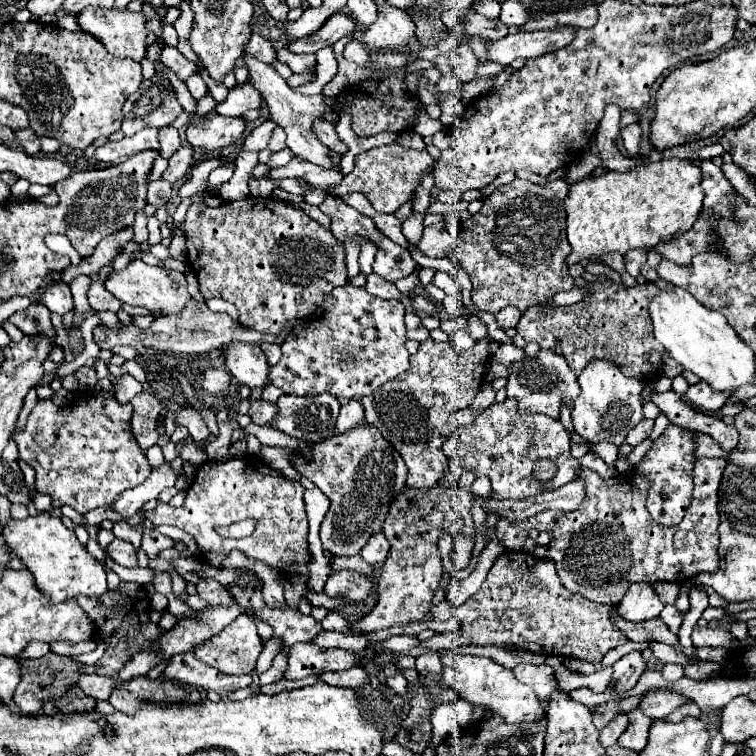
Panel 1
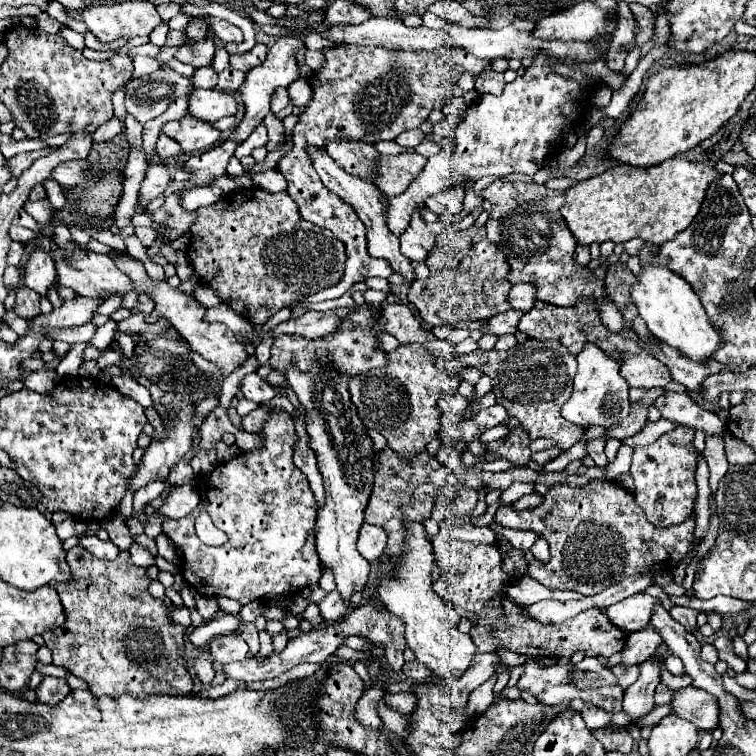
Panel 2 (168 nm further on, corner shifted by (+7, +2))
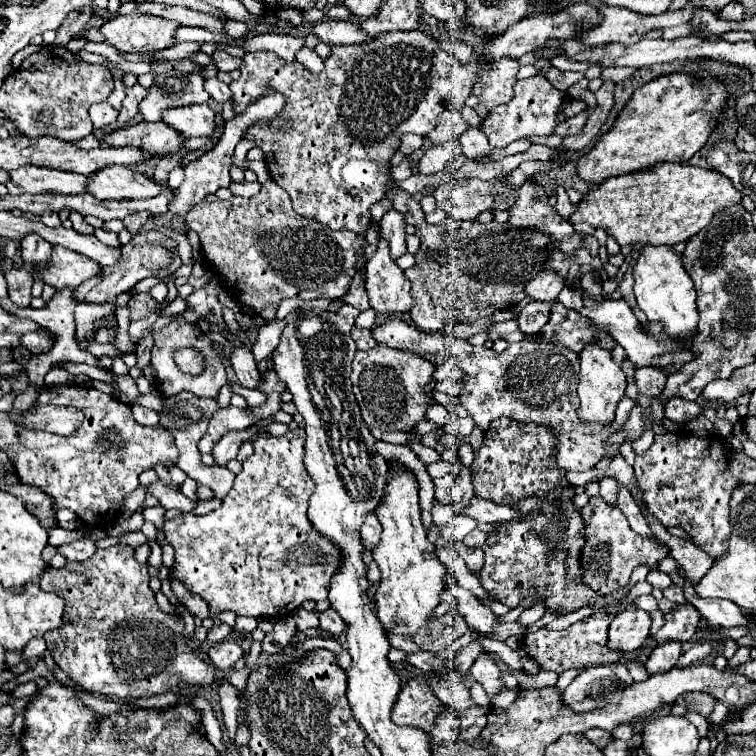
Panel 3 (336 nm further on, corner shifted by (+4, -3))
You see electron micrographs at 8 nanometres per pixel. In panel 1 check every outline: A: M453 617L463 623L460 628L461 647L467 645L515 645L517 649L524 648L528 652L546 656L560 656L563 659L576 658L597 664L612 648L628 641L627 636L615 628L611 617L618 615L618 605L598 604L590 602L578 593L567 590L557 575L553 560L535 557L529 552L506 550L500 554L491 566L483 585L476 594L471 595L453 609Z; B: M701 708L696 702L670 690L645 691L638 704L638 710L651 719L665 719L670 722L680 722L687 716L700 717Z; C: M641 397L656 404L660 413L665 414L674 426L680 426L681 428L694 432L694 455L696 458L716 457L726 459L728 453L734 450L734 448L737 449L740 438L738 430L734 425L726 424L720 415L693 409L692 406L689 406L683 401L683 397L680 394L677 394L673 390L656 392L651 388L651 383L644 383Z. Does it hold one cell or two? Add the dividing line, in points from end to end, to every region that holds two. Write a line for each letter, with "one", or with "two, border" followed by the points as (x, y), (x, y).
A: one
B: two, border (686, 698), (682, 704), (663, 718)
C: two, border (694, 433), (696, 431), (706, 433), (722, 449), (728, 452)

